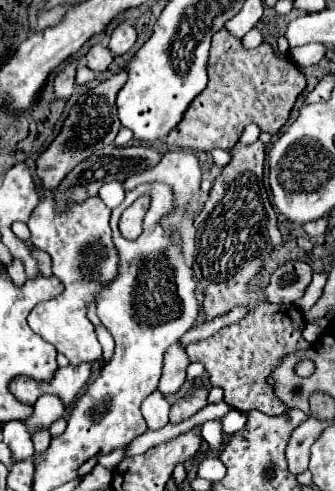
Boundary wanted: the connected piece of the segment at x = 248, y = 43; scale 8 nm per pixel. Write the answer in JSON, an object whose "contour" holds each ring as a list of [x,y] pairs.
{"contour":[[[252,28],[248,34],[244,34],[242,36],[242,46],[244,48],[256,48],[256,46],[260,46],[262,44],[262,34],[260,34],[260,30],[256,30],[256,28]]]}

